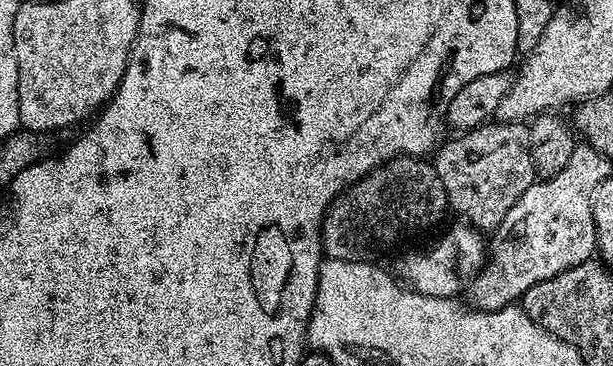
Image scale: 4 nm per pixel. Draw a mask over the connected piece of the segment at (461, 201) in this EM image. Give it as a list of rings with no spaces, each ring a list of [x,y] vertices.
[[[500,122],[483,124],[474,130],[459,133],[458,138],[451,142],[443,141],[439,145],[432,161],[440,180],[446,189],[446,201],[449,209],[458,214],[463,214],[465,221],[475,230],[493,232],[498,225],[508,216],[508,208],[524,196],[524,192],[536,181],[536,171],[532,164],[530,145],[528,144],[528,129],[521,122]]]

